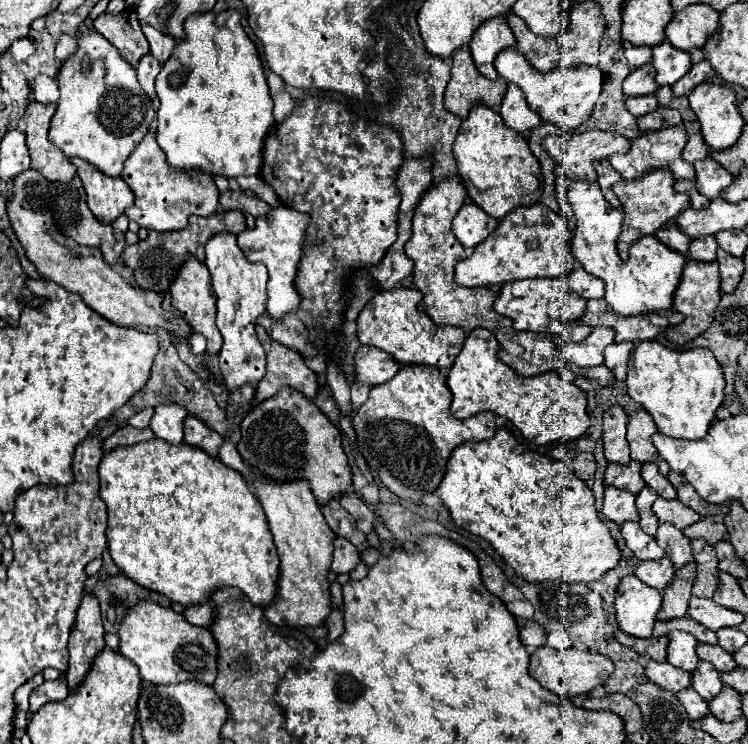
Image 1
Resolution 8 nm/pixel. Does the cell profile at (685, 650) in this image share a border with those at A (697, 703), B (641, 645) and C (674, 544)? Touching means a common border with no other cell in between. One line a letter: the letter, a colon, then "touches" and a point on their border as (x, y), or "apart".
A: apart
B: touches (667, 647)
C: apart

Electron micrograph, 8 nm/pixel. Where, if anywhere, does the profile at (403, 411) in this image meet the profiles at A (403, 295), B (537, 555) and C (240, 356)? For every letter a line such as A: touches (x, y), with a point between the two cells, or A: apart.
A: touches (424, 364)
B: touches (456, 447)
C: apart

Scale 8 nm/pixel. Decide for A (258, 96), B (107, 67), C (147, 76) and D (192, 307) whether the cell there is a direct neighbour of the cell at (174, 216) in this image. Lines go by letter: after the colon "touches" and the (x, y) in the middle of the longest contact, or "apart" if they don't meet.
A: touches (175, 167)
B: touches (132, 152)
C: apart
D: apart

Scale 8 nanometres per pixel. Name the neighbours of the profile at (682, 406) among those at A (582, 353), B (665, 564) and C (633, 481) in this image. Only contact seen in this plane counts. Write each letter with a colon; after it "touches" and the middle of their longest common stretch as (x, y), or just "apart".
A: touches (604, 350)
B: apart
C: apart

